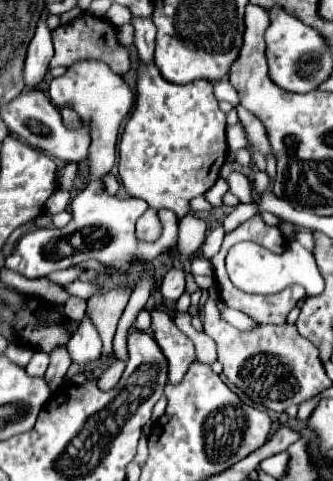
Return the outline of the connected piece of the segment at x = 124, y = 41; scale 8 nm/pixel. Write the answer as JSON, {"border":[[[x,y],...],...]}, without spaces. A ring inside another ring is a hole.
{"border":[[[130,23],[117,27],[118,41],[124,46],[130,46],[134,44],[134,28]]]}

